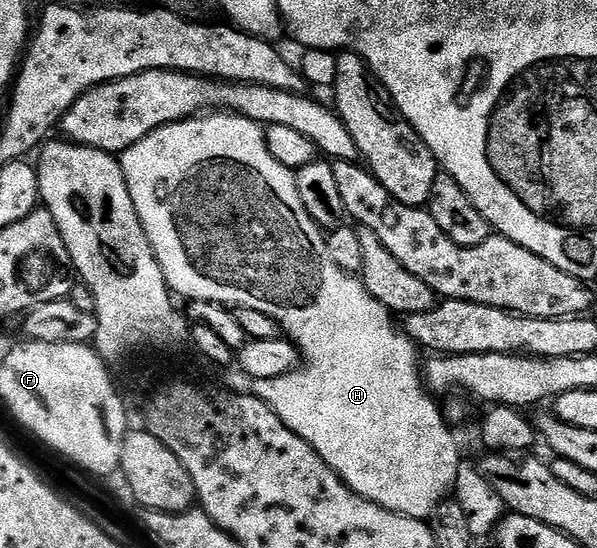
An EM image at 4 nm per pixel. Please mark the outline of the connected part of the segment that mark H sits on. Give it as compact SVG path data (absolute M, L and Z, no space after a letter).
M200 113L190 119L181 119L179 123L168 123L150 133L142 141L130 145L119 156L120 168L126 177L126 185L130 189L130 197L134 201L134 209L138 209L138 217L144 226L146 237L156 254L158 265L162 269L164 279L168 282L168 290L173 296L184 298L184 301L197 299L211 303L232 304L236 307L258 309L258 313L266 313L279 323L283 334L295 343L300 350L303 366L295 372L296 387L280 387L284 385L268 385L262 398L271 407L287 427L302 441L306 441L334 469L337 477L354 493L382 505L399 515L414 517L425 521L431 520L434 509L444 499L453 494L458 469L462 462L460 447L452 436L449 420L442 407L430 394L422 378L422 359L416 356L417 344L413 343L399 326L396 327L393 316L366 290L359 278L347 275L328 261L328 248L321 227L306 213L306 205L302 205L302 197L298 197L298 185L294 172L286 165L274 161L270 157L270 149L264 140L265 128L261 124L250 121L241 115L231 113Z

